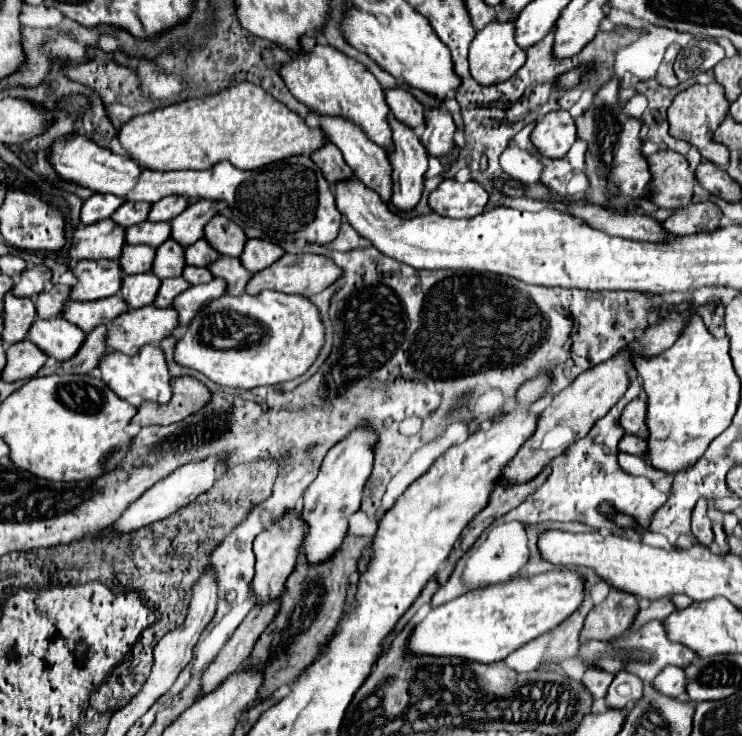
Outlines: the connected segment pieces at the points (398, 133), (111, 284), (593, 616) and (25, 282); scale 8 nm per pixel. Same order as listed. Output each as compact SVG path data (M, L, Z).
M391 114L387 120L393 132L391 140L395 146L393 152L387 154L393 166L391 202L401 210L411 210L413 206L417 206L423 194L423 178L427 172L427 150L423 148L413 128L405 126Z
M79 260L75 266L79 284L73 288L73 300L101 300L121 290L123 270L117 260Z
M611 588L607 598L593 606L593 610L585 618L585 626L581 630L581 638L585 640L609 640L627 632L639 612L639 598L623 592L619 588Z
M39 264L35 268L27 268L19 278L17 278L17 284L13 286L13 294L15 296L23 296L23 298L31 298L31 296L37 296L45 290L45 286L51 282L51 276L53 272Z

